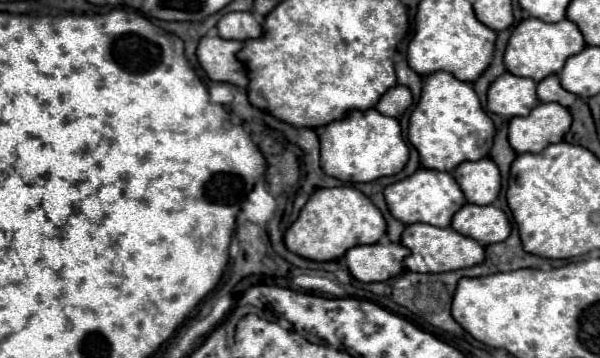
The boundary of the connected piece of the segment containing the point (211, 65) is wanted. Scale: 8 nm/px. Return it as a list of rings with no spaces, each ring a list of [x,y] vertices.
[[[220,36],[202,38],[196,50],[198,62],[214,82],[228,82],[238,88],[248,86],[248,76],[244,64],[236,58],[236,52],[242,48],[242,42],[224,40]]]

